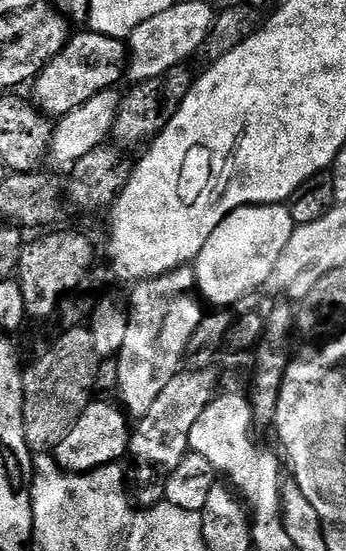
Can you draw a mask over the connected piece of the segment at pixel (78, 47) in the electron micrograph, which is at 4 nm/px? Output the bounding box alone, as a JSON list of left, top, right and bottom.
[33,29,128,117]

